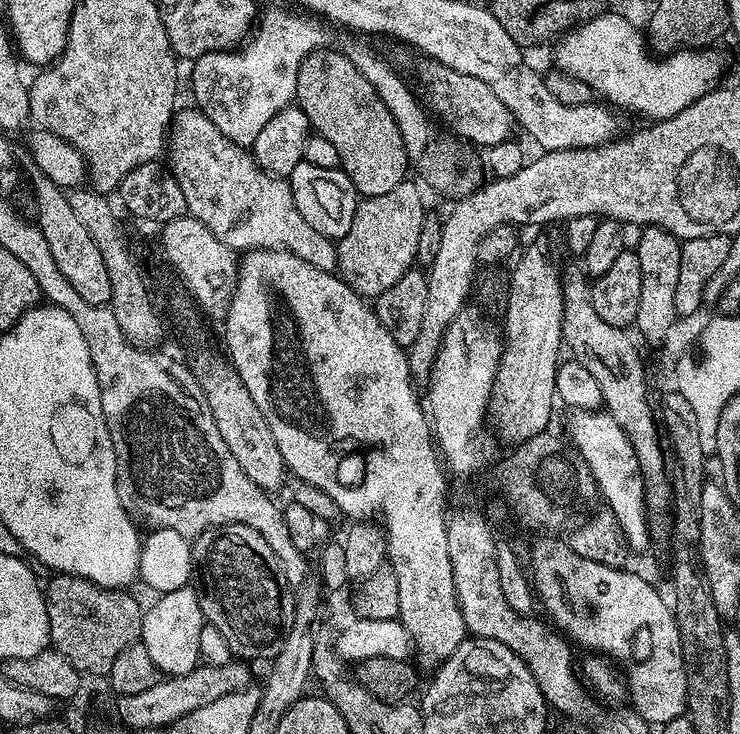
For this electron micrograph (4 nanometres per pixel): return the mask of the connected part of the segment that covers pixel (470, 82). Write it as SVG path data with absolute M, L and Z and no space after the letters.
M425 59L420 70L420 84L424 87L423 99L440 114L441 118L464 140L481 144L484 150L495 144L513 139L514 117L512 111L499 99L498 94L482 78L470 78L470 74L458 74L450 66L442 66L437 60Z

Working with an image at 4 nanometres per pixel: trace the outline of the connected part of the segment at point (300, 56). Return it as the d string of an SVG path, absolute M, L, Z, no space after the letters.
M272 8L265 16L263 13L263 15L259 17L258 23L253 27L250 35L239 46L223 52L207 52L206 54L195 57L193 64L196 65L192 68L192 96L196 99L195 107L199 109L199 111L204 112L206 118L210 118L210 122L214 122L214 126L218 126L218 130L222 130L222 134L226 138L230 138L235 144L252 146L258 134L265 129L266 122L270 121L270 118L274 118L279 111L287 108L287 106L291 105L293 101L296 100L296 87L298 86L298 72L301 62L304 61L311 52L319 52L325 47L324 28L319 24L321 21L313 18L311 15L304 15L306 16L299 16L296 12L287 12L284 8Z

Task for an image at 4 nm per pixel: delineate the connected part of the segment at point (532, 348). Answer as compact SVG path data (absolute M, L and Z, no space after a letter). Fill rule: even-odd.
M546 239L532 241L517 262L511 276L506 304L506 318L502 320L504 352L500 356L499 368L492 383L492 393L488 399L487 415L490 424L496 427L499 436L509 444L529 440L540 432L547 431L552 418L552 406L556 403L556 378L560 365L563 336L562 314L564 313L563 277L550 256L550 246Z

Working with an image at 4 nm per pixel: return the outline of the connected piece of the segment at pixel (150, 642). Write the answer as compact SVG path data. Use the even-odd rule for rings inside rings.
M192 586L170 590L157 595L155 599L157 600L152 605L147 605L141 622L140 640L144 645L146 654L150 654L150 659L153 660L154 666L165 677L190 674L202 660L200 643L202 642L202 634L206 631L206 612L202 607L202 600L200 604L200 596L192 589Z

